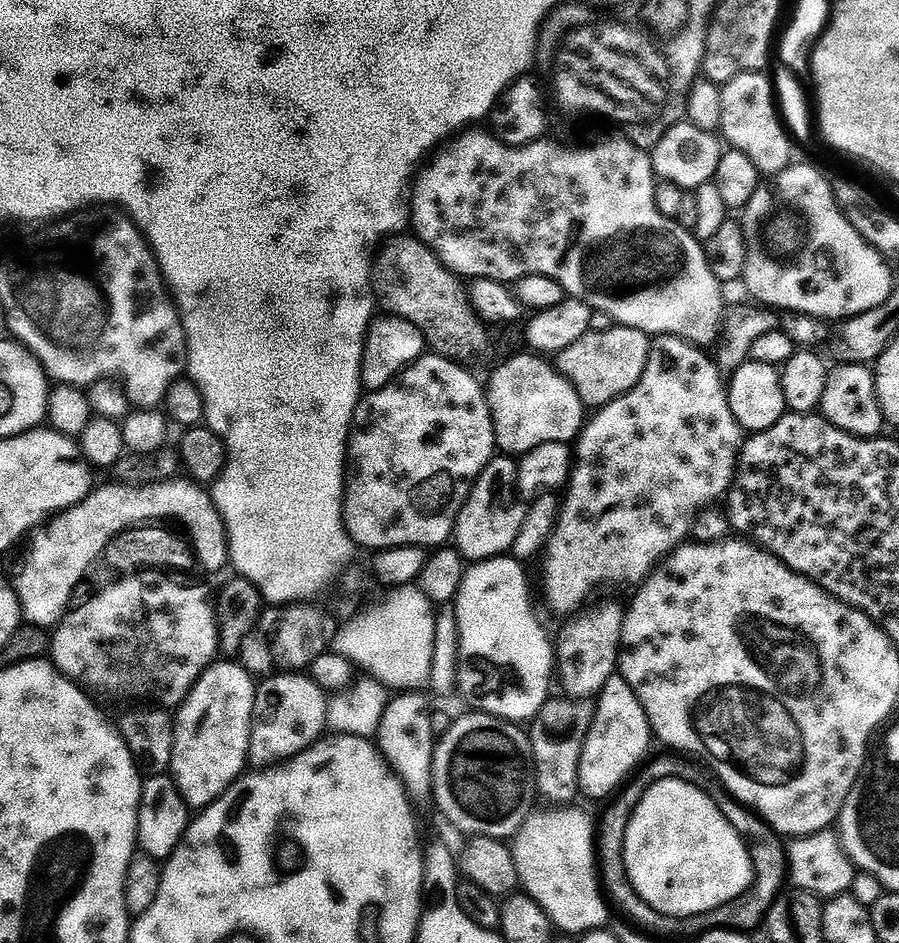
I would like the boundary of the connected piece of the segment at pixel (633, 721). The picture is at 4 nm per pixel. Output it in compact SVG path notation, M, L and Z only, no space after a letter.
M612 676L595 701L592 725L584 740L580 759L580 788L583 795L585 792L596 800L607 801L637 771L638 765L649 755L648 743L653 743L653 740L652 727L634 690L630 690L623 676Z

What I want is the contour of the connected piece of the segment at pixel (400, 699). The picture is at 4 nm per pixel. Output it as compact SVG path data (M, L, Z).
M404 690L393 695L386 706L386 714L382 714L380 731L378 733L378 747L381 754L387 760L392 771L400 777L405 787L413 797L433 795L432 790L432 754L434 751L434 733L432 731L432 712L428 708L428 700L425 693L420 690Z

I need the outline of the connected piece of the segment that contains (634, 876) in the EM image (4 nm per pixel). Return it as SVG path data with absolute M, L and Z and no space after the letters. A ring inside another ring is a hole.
M678 779L660 780L656 784L650 785L646 790L646 794L638 802L638 806L628 823L626 838L624 839L622 863L624 865L627 883L632 883L633 890L640 895L637 897L643 903L649 904L656 912L661 912L667 916L697 916L703 912L709 912L726 902L730 902L734 898L743 896L744 891L752 884L752 863L750 862L750 854L744 844L743 838L737 834L734 826L730 826L730 822L726 822L722 810L718 810L718 806L714 806L714 802L707 794L702 790L698 790L693 784L688 784L684 780Z

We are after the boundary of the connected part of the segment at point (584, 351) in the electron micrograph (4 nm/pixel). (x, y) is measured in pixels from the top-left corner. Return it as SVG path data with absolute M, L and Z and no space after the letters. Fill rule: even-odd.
M613 326L605 332L589 331L574 346L566 346L554 360L580 395L580 401L592 410L599 410L611 400L624 396L642 378L648 361L650 337L637 328Z

